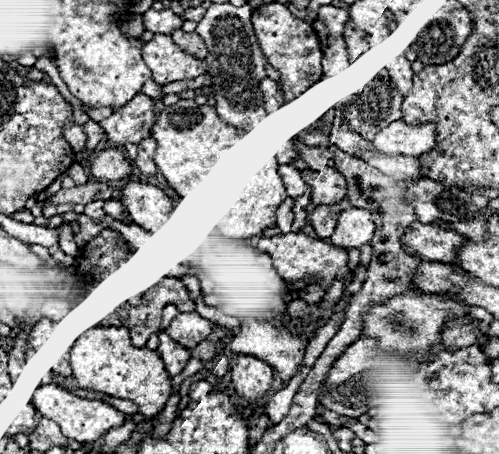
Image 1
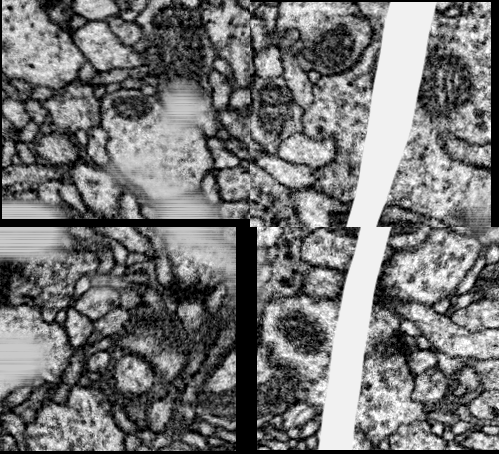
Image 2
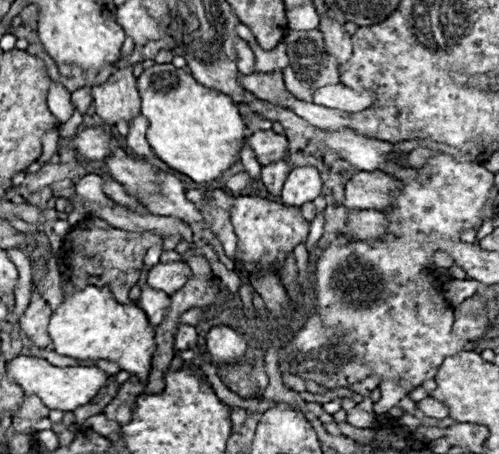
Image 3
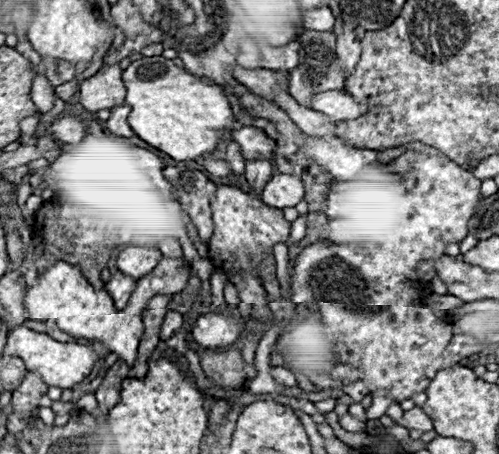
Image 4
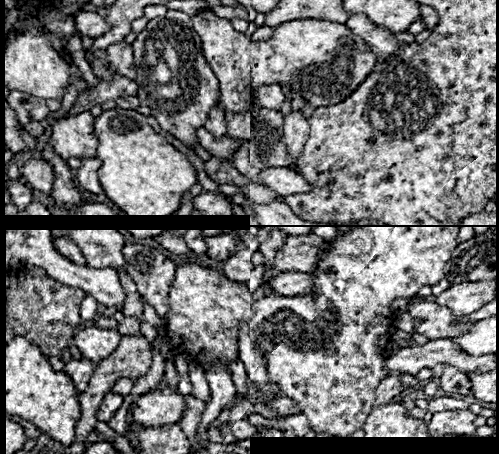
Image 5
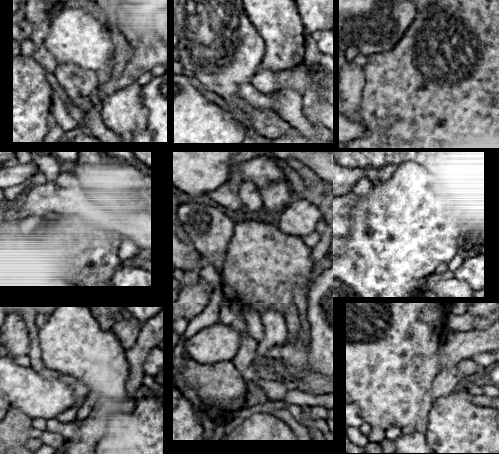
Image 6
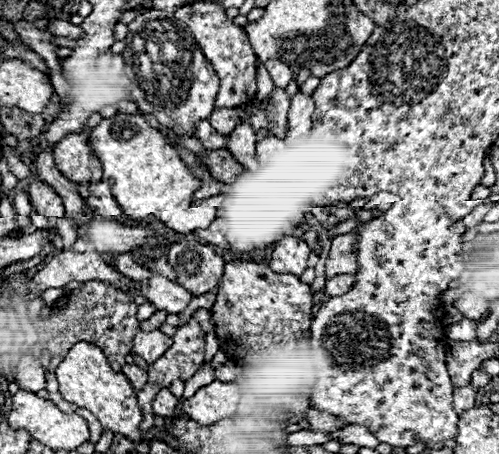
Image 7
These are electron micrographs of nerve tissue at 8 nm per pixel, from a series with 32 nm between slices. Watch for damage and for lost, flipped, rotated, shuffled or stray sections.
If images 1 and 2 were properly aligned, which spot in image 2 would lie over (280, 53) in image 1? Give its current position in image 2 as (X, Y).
(226, 44)

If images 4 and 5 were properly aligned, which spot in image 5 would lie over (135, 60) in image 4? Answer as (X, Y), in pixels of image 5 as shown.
(109, 110)

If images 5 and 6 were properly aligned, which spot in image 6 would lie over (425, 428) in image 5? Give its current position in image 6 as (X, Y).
(498, 415)

